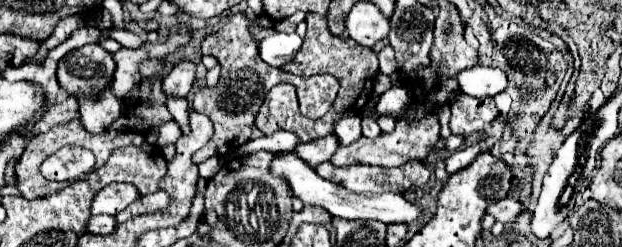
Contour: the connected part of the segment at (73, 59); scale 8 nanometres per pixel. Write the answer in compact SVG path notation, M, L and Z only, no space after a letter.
M88 44L68 52L58 62L58 82L72 92L92 92L96 88L108 88L108 80L116 64L112 54L98 44Z

